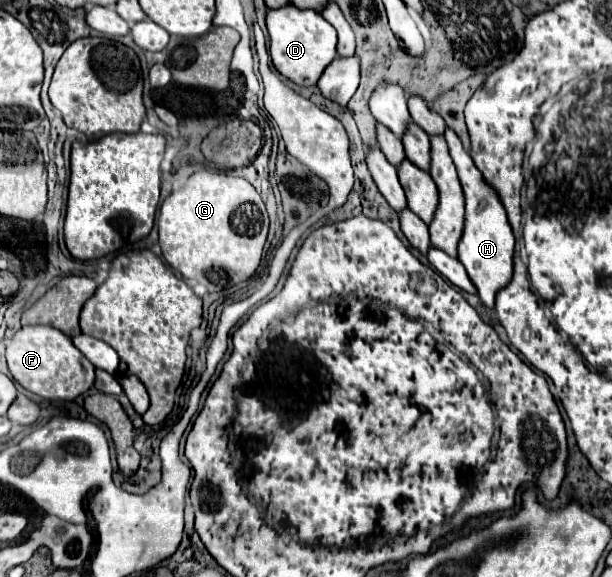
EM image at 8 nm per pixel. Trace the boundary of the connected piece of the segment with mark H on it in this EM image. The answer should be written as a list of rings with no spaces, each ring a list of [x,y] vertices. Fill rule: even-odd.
[[[446,129],[444,139],[450,147],[450,157],[458,169],[458,177],[460,177],[464,197],[466,197],[466,223],[464,223],[464,235],[462,235],[460,247],[458,247],[458,259],[464,263],[472,283],[478,289],[482,303],[488,309],[492,309],[496,293],[502,287],[506,287],[506,283],[510,283],[510,279],[512,279],[512,267],[514,267],[514,263],[512,263],[512,257],[514,257],[512,227],[508,223],[506,209],[502,205],[498,193],[494,191],[492,185],[488,185],[484,181],[484,177],[476,169],[472,157],[464,151],[458,135],[452,133],[450,129]]]

